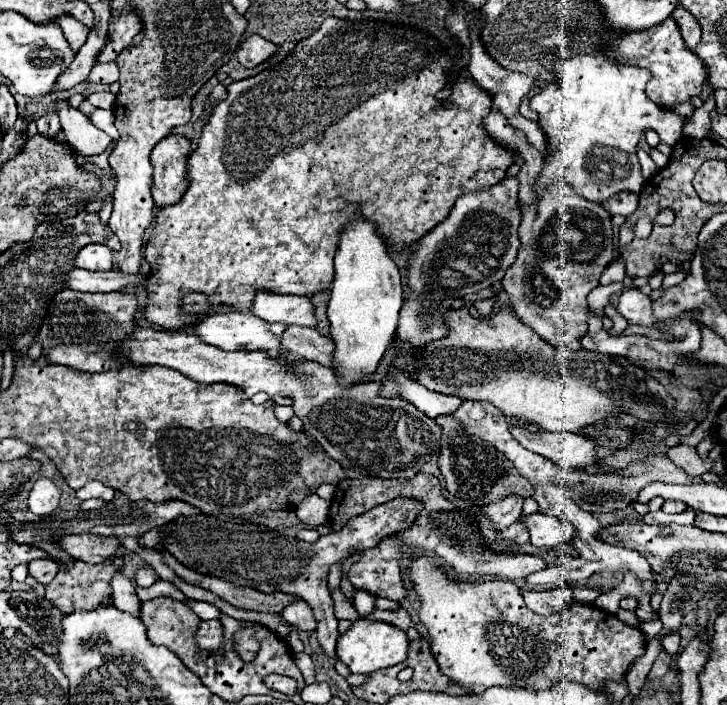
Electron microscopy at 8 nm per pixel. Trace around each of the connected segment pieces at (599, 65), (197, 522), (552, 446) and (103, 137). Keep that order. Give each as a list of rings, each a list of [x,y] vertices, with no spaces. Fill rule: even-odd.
[[[604,48],[568,56],[552,68],[556,80],[532,98],[532,108],[540,114],[540,128],[548,136],[548,158],[538,184],[564,182],[590,202],[608,200],[616,192],[640,192],[644,176],[636,162],[636,144],[646,128],[658,132],[660,140],[674,146],[682,138],[684,120],[664,112],[648,100],[644,88],[650,80],[646,68],[620,64]],[[620,150],[620,152],[608,152]]]
[[[398,496],[394,500],[388,500],[386,504],[372,508],[366,514],[352,518],[348,524],[344,524],[342,530],[320,536],[318,542],[314,544],[302,542],[292,536],[284,536],[260,524],[236,524],[204,514],[196,514],[194,518],[178,516],[176,520],[172,520],[172,524],[164,524],[164,528],[160,528],[162,534],[160,548],[170,552],[186,568],[192,568],[200,574],[216,576],[236,586],[250,586],[264,594],[274,592],[298,594],[314,610],[316,634],[322,650],[332,662],[338,662],[336,656],[336,642],[340,636],[336,630],[338,620],[334,616],[332,598],[326,586],[330,566],[338,560],[348,558],[356,550],[362,552],[366,548],[374,548],[382,538],[408,528],[420,510],[422,504],[418,500]]]
[[[510,426],[510,434],[528,450],[550,458],[560,464],[564,470],[572,470],[576,466],[594,464],[594,448],[596,442],[584,438],[580,434],[570,432],[530,432],[522,426]]]
[[[56,98],[54,100],[56,112],[60,116],[62,122],[62,130],[68,138],[68,144],[80,154],[80,156],[88,156],[88,154],[102,154],[112,138],[104,132],[100,132],[90,120],[88,116],[84,116],[80,110],[72,108],[66,100]]]

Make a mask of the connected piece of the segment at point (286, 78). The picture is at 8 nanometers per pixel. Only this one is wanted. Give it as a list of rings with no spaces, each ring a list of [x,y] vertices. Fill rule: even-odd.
[[[330,16],[328,20],[322,22],[322,26],[314,34],[298,40],[294,44],[294,50],[282,62],[250,78],[232,82],[228,86],[226,100],[214,106],[208,124],[202,128],[198,148],[188,158],[190,186],[186,194],[174,206],[164,206],[158,210],[156,224],[150,232],[150,240],[144,250],[144,258],[152,268],[152,274],[146,280],[146,290],[148,290],[146,318],[150,322],[168,330],[194,324],[198,320],[196,314],[184,314],[180,310],[180,300],[188,290],[206,292],[214,304],[230,304],[236,310],[244,308],[248,310],[252,306],[254,292],[260,288],[276,294],[300,294],[300,296],[310,296],[318,290],[326,290],[330,288],[334,274],[332,260],[336,252],[338,232],[354,216],[366,216],[374,220],[378,224],[380,236],[384,236],[384,240],[388,240],[400,250],[404,244],[418,242],[436,224],[448,218],[448,212],[452,210],[460,194],[470,190],[484,190],[506,176],[506,170],[514,164],[514,156],[518,154],[512,148],[504,148],[504,144],[500,144],[492,136],[488,136],[488,132],[482,126],[482,120],[492,110],[492,94],[482,90],[470,76],[456,74],[456,78],[450,82],[452,74],[450,70],[454,64],[452,54],[444,46],[440,46],[438,40],[430,38],[424,32],[416,32],[414,28],[406,30],[396,30],[396,28],[398,26],[390,22],[378,22],[378,20],[356,22]],[[444,88],[450,88],[450,96],[446,100],[436,100],[436,94]]]

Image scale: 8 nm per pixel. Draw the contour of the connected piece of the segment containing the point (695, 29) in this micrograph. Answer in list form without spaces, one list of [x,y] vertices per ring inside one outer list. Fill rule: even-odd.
[[[678,6],[674,12],[672,12],[672,18],[678,22],[678,26],[682,28],[682,36],[688,44],[690,50],[696,48],[696,44],[700,42],[702,38],[702,28],[698,24],[698,20],[684,8],[684,6]]]

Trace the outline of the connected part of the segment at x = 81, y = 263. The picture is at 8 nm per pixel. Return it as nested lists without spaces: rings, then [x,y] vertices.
[[[88,244],[78,252],[76,268],[112,270],[114,268],[114,252],[102,244]]]

